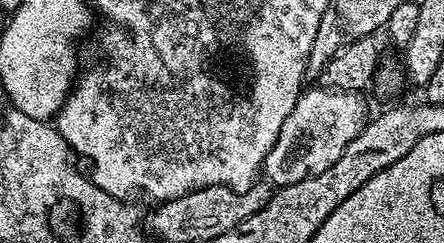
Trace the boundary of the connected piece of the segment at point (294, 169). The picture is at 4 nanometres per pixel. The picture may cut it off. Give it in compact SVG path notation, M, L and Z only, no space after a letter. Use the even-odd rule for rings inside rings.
M327 85L310 87L301 90L294 109L290 109L290 117L282 121L278 141L274 141L264 158L263 174L278 189L330 169L338 157L348 152L350 141L362 133L370 118L368 103L361 92L337 91Z

